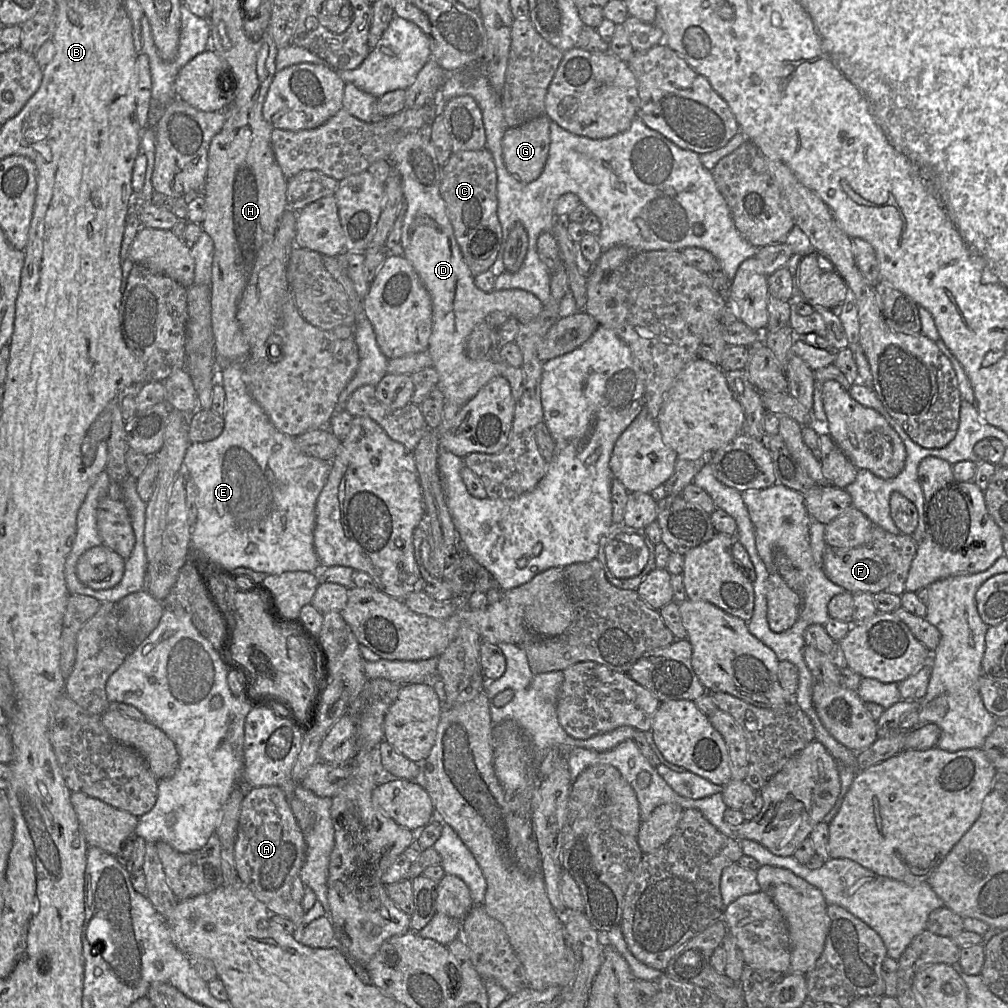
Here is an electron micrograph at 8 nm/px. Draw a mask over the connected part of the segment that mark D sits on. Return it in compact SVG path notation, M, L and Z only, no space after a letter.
M429 125L402 135L389 156L392 172L400 176L407 210L402 226L403 256L417 272L432 302L433 325L428 353L432 367L439 376L439 388L446 402L463 407L484 386L500 376L493 358L472 360L466 353L467 340L475 326L496 311L506 312L520 324L530 322L543 309L542 302L522 289L484 292L477 287L475 277L467 265L456 240L440 194L442 167L440 166Z

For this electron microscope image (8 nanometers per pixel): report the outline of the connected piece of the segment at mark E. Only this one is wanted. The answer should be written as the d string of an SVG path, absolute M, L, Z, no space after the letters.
M243 362L233 363L223 369L218 369L218 381L225 391L225 409L222 414L224 420L224 428L221 434L210 441L190 443L183 460L183 474L186 478L192 480L198 491L196 507L197 518L193 528L200 528L201 548L204 557L202 559L203 566L206 566L207 561L223 561L225 563L233 563L236 565L232 567L249 568L255 572L262 572L265 574L275 575L288 571L305 571L314 572L318 574L319 583L333 582L338 583L346 588L354 585L353 573L354 569L347 566L333 565L326 568L320 567L320 562L314 548L314 528L315 528L315 507L317 499L326 483L327 477L331 468L331 461L321 460L304 454L296 445L295 437L287 435L279 431L270 421L267 414L261 406L250 395L247 385L244 380Z

